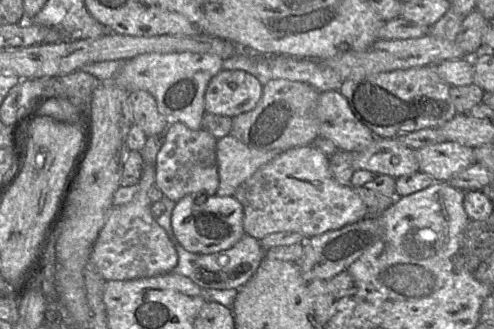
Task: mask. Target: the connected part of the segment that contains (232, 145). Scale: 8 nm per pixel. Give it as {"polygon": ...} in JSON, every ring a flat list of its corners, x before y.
{"polygon":[[231,134,216,144,218,166,218,196,233,196,236,188,262,165,285,150,262,150,250,147]]}

